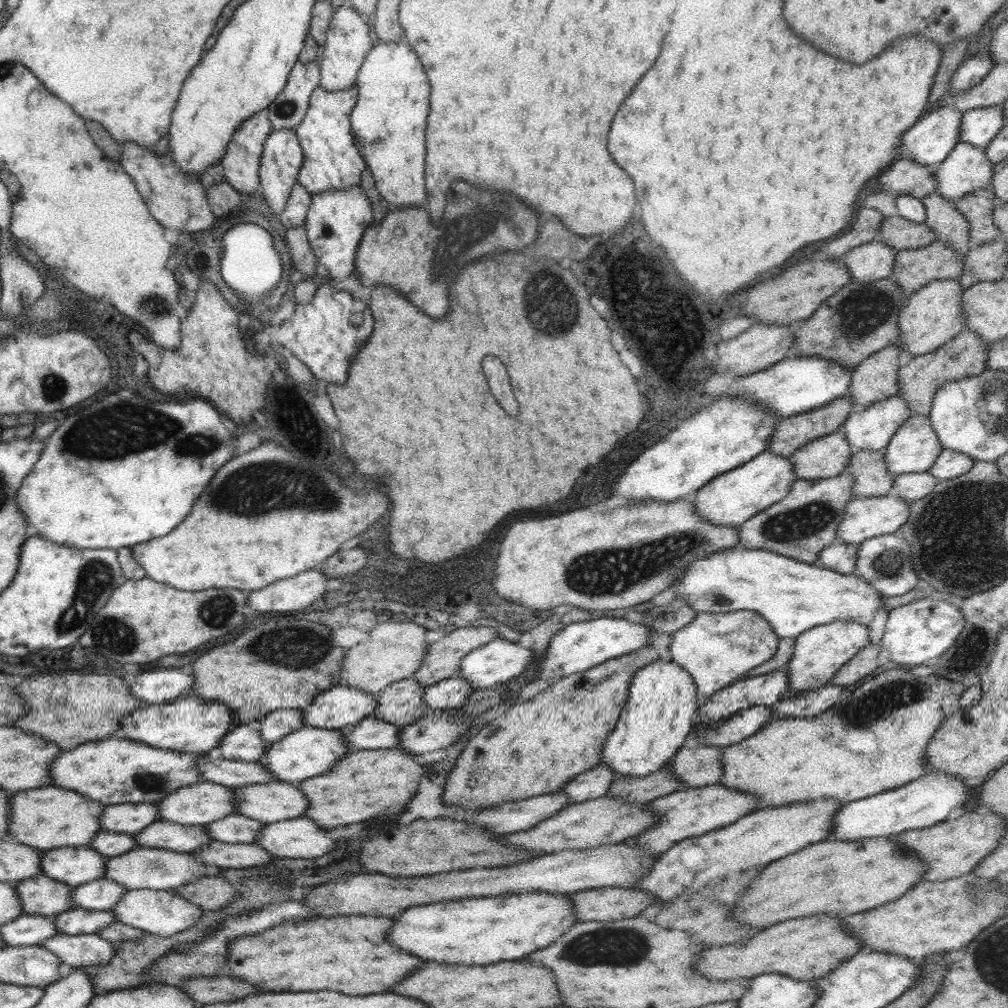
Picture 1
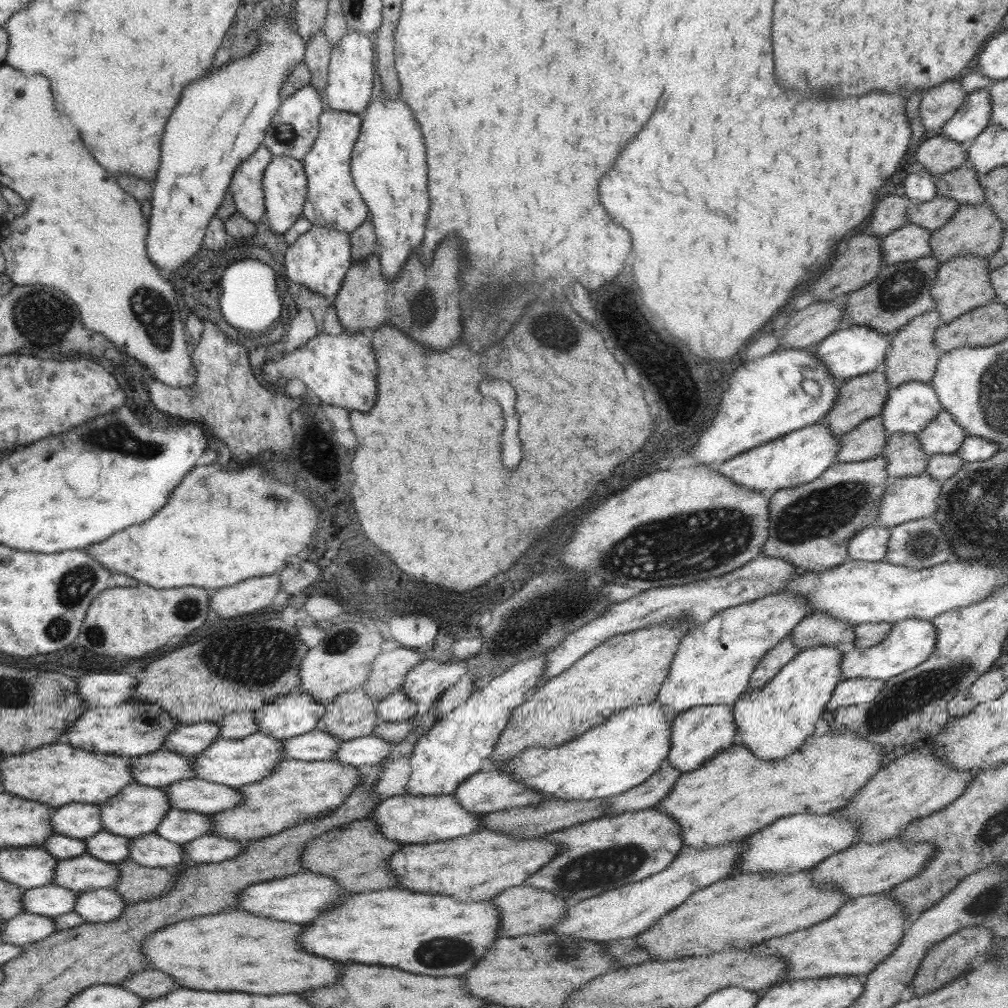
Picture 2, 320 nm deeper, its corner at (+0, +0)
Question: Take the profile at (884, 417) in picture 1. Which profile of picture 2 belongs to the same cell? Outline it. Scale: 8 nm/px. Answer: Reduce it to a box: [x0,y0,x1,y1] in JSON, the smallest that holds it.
[879,381,942,434]

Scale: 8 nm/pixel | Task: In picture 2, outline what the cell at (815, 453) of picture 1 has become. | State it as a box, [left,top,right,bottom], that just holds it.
[837,415,887,463]

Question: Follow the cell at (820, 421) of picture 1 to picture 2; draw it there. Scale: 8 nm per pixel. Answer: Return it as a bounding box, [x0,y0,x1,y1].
[821,371,889,437]

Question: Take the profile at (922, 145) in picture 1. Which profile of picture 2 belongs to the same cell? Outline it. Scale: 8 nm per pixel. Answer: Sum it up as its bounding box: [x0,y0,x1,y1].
[941,89,991,146]

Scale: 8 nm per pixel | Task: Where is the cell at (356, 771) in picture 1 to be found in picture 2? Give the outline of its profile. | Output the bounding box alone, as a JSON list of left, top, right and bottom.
[212,760,364,842]

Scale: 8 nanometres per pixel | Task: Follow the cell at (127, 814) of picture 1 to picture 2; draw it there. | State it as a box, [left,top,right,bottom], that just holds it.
[49,803,103,839]

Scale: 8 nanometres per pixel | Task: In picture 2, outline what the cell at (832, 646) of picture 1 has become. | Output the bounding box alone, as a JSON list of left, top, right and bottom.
[731,644,842,760]

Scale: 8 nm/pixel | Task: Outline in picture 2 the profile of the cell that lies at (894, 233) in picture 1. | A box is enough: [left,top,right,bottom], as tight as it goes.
[907,194,959,232]

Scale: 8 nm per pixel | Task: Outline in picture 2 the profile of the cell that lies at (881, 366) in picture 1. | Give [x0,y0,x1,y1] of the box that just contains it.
[883,309,941,388]

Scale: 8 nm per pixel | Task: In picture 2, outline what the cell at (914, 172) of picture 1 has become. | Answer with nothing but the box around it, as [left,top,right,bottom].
[909,135,968,176]

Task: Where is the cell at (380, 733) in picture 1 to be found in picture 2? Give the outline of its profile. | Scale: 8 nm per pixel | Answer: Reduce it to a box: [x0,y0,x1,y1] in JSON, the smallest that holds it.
[282,728,344,760]

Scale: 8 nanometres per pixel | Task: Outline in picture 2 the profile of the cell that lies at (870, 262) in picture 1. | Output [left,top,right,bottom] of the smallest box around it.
[880,222,931,265]

